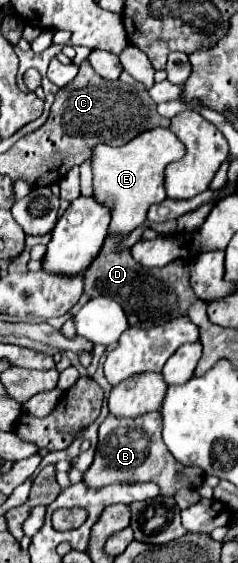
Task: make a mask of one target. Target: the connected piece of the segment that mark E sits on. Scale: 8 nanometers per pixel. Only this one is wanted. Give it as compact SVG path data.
M165 127L149 129L121 147L97 145L93 149L93 185L95 197L111 207L111 231L131 233L145 223L147 209L153 203L161 203L165 193L165 167L185 155L185 145L175 133Z

